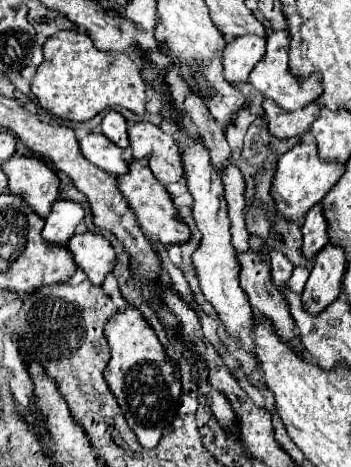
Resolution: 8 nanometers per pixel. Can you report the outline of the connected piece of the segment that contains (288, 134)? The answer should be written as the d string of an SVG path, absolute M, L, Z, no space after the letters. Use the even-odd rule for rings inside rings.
M264 100L264 112L268 122L268 132L280 140L302 136L304 132L310 130L314 120L320 116L316 104L308 104L308 108L300 112L284 112L282 108L276 108L272 100Z

